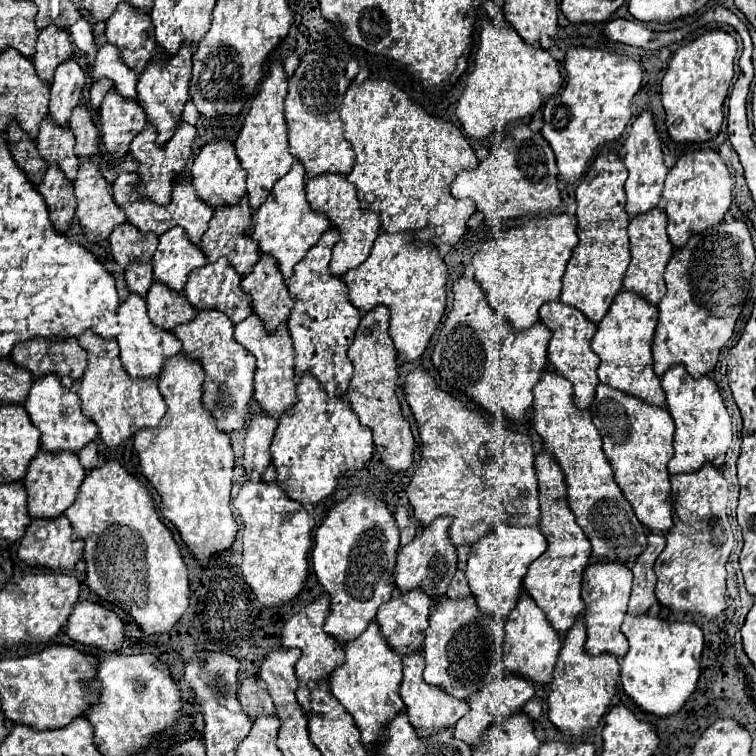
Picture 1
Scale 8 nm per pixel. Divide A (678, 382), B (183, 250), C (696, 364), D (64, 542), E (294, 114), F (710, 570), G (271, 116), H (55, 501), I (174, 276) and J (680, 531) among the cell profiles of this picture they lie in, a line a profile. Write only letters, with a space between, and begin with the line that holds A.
A
B I
C
D
E
F J
G
H

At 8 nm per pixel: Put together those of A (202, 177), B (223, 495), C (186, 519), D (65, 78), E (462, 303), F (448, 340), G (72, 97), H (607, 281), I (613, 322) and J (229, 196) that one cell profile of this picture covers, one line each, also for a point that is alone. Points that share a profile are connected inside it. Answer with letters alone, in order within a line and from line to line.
A J
B C
D G
E F
H
I

